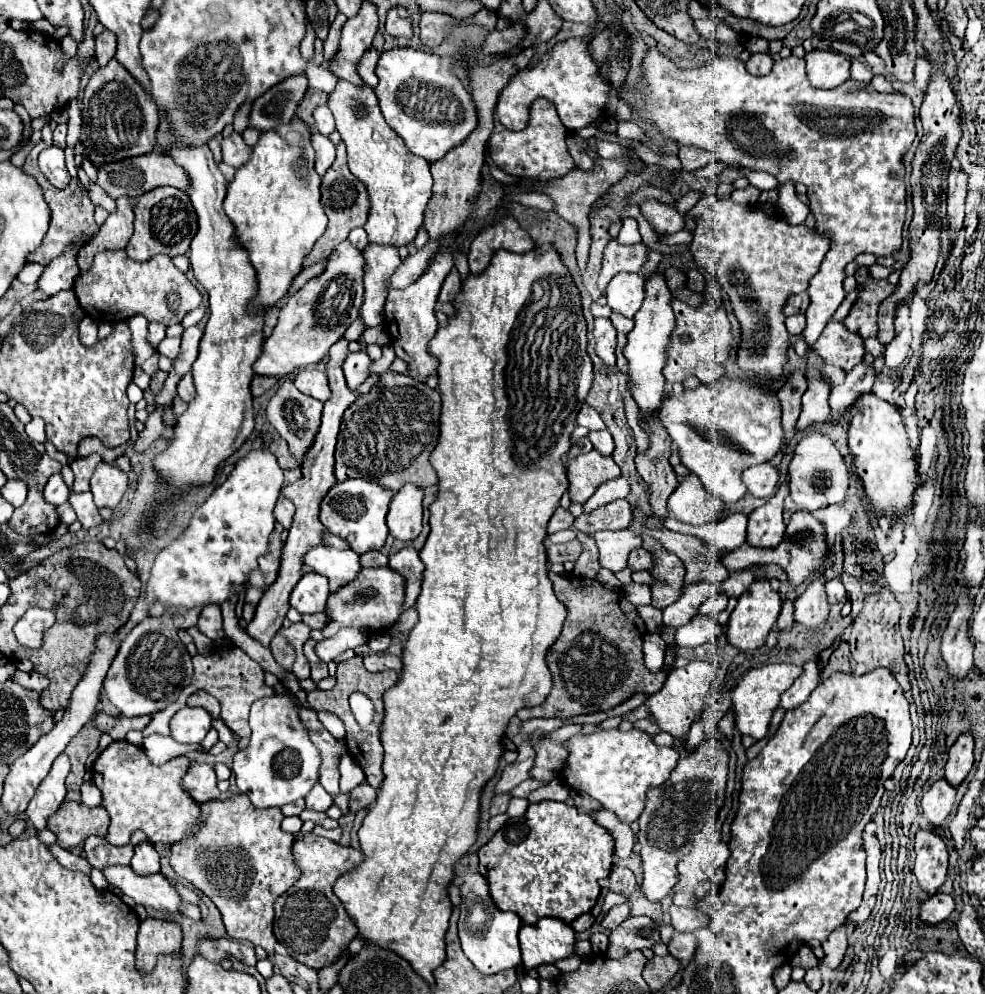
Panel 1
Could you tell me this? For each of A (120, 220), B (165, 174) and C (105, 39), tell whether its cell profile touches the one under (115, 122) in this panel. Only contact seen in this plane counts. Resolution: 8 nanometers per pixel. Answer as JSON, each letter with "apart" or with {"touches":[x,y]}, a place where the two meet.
{"A":"apart","B":{"touches":[126,158]},"C":{"touches":[106,63]}}

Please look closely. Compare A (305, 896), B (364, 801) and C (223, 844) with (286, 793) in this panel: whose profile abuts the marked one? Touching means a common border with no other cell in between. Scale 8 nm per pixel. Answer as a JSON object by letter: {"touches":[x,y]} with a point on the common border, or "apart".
{"A":"apart","B":"apart","C":{"touches":[258,807]}}

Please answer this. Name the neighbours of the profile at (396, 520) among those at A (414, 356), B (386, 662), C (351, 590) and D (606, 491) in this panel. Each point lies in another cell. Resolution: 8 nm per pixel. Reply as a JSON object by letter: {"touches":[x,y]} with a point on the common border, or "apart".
{"A":"apart","B":"apart","C":"apart","D":"apart"}

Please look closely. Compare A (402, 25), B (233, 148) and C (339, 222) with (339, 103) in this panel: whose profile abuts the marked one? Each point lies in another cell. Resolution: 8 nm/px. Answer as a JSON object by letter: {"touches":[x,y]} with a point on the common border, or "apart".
{"A":"apart","B":"apart","C":{"touches":[358,180]}}

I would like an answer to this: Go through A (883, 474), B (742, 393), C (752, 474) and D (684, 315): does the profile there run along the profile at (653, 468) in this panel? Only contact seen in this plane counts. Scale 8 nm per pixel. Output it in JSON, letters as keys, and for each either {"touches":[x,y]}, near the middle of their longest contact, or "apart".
{"A":"apart","B":{"touches":[666,429]},"C":"apart","D":"apart"}

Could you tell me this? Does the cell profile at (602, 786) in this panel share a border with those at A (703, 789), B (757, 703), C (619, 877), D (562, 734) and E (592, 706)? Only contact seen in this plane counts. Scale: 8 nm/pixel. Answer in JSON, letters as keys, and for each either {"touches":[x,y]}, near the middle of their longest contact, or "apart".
{"A":{"touches":[657,786]},"B":"apart","C":"apart","D":{"touches":[572,736]},"E":"apart"}

